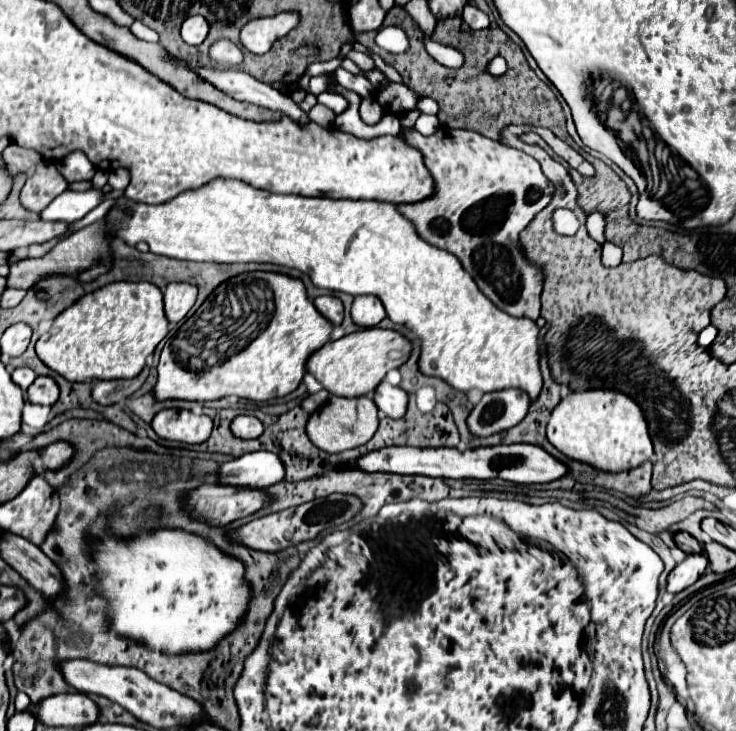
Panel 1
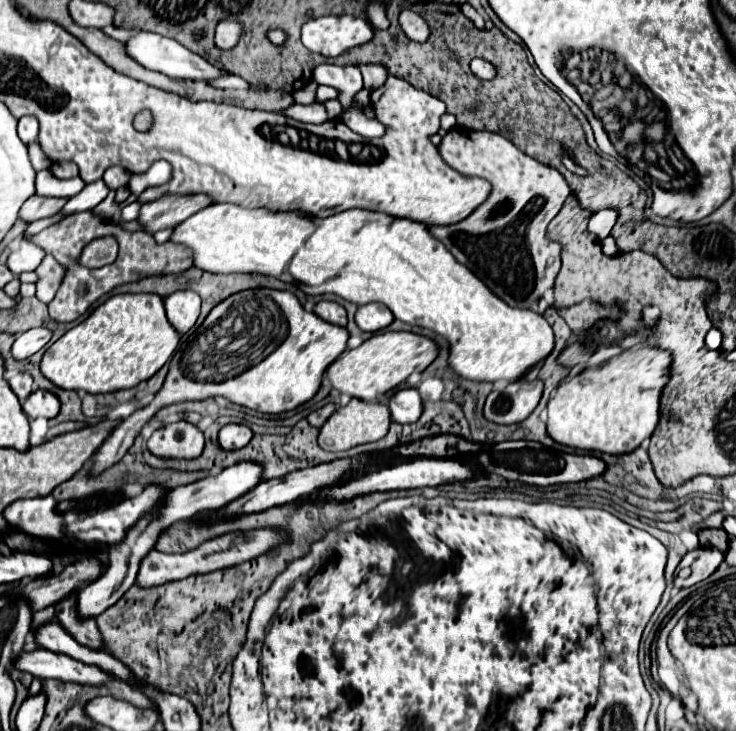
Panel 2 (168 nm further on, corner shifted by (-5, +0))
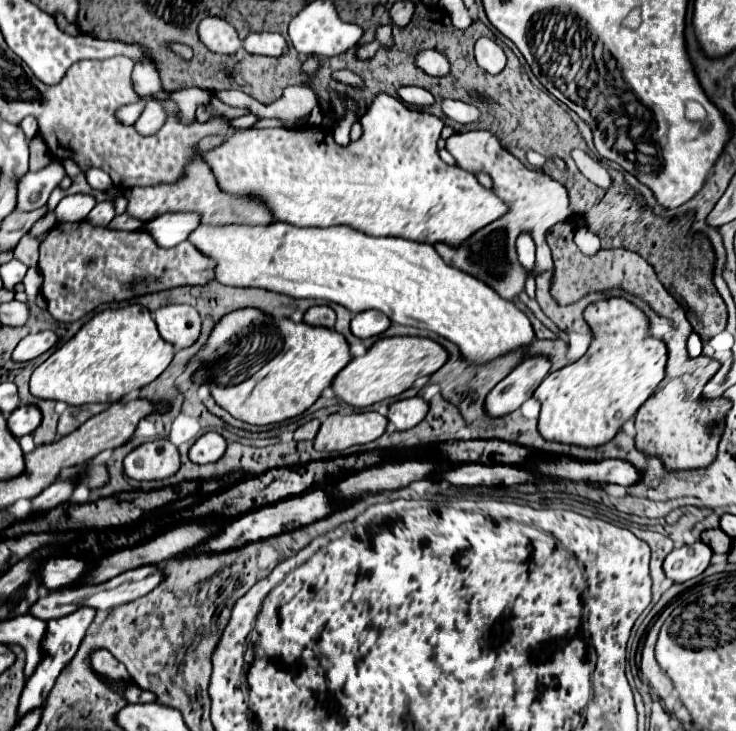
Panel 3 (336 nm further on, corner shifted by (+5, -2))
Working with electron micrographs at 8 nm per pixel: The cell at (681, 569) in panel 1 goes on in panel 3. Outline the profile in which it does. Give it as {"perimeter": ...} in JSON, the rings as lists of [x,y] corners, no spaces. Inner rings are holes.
{"perimeter":[[[702,541],[684,545],[668,553],[668,557],[664,559],[664,573],[674,583],[684,583],[698,577],[710,565],[710,557],[712,551]]]}

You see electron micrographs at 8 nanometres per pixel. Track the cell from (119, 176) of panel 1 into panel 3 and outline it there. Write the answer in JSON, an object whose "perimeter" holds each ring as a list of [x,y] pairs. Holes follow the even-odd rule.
{"perimeter":[[[104,201],[104,203],[98,203],[86,217],[88,223],[92,225],[102,225],[102,227],[108,227],[108,223],[114,219],[114,205],[110,201]]]}

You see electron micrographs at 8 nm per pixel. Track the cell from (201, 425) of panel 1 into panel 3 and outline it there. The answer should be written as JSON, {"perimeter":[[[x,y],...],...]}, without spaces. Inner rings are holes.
{"perimeter":[[[166,439],[144,443],[124,459],[124,475],[136,481],[160,481],[174,475],[178,467],[180,455]]]}

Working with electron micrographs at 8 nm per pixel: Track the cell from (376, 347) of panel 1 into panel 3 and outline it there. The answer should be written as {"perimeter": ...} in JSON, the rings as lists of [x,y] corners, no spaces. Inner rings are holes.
{"perimeter":[[[382,337],[364,357],[356,357],[334,379],[332,389],[336,397],[352,407],[370,407],[388,397],[396,397],[410,389],[418,377],[436,373],[448,361],[448,351],[426,337]]]}

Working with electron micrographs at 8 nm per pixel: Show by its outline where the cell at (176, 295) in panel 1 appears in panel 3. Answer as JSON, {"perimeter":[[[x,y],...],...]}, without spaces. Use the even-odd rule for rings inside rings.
{"perimeter":[[[166,305],[156,309],[152,315],[158,325],[160,337],[172,343],[176,349],[190,347],[200,335],[202,317],[190,305]]]}

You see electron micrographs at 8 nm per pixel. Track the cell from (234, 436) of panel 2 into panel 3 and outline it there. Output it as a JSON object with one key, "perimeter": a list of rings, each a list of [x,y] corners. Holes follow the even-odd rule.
{"perimeter":[[[210,431],[204,433],[188,451],[188,459],[192,459],[192,463],[198,465],[206,465],[206,463],[214,463],[216,459],[220,459],[220,455],[224,455],[224,447],[226,441],[222,435]]]}

